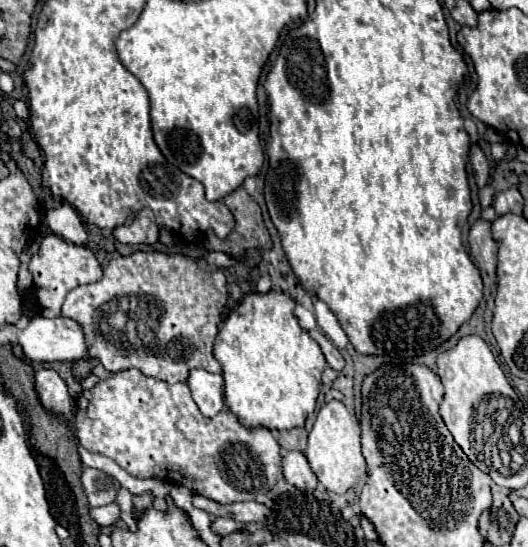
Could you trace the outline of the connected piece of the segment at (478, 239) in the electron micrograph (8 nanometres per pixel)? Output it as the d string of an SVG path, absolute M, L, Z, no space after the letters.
M479 218L471 226L467 240L469 240L469 248L471 248L471 254L475 256L477 264L483 270L487 270L487 274L493 278L495 266L497 266L497 258L495 258L495 254L497 254L497 240L491 234L491 222Z

